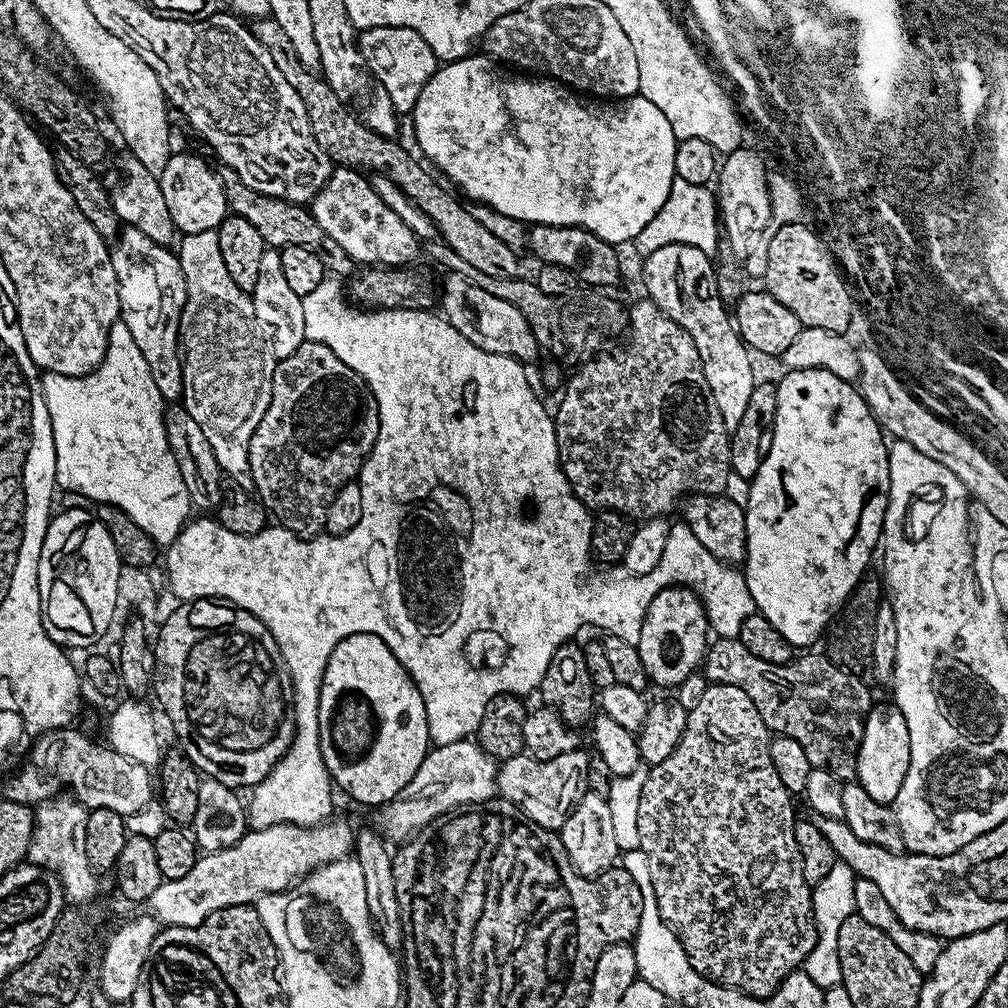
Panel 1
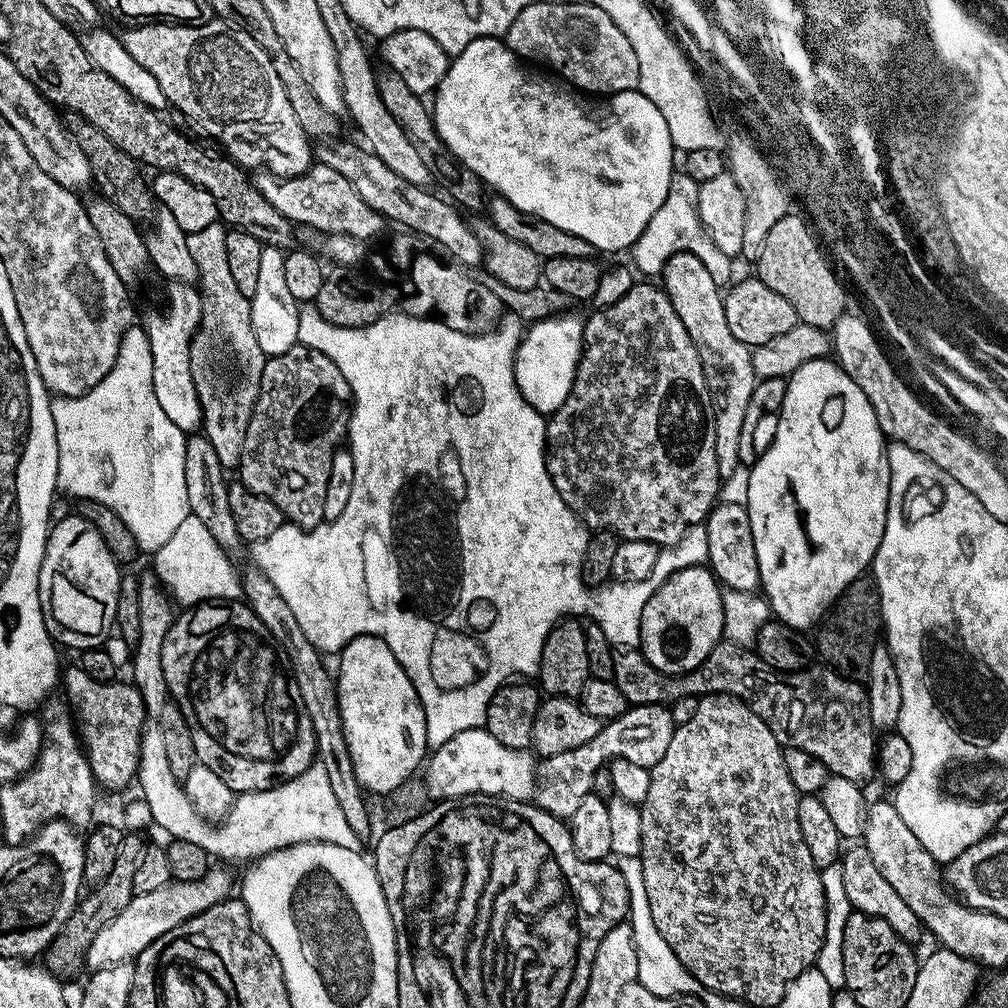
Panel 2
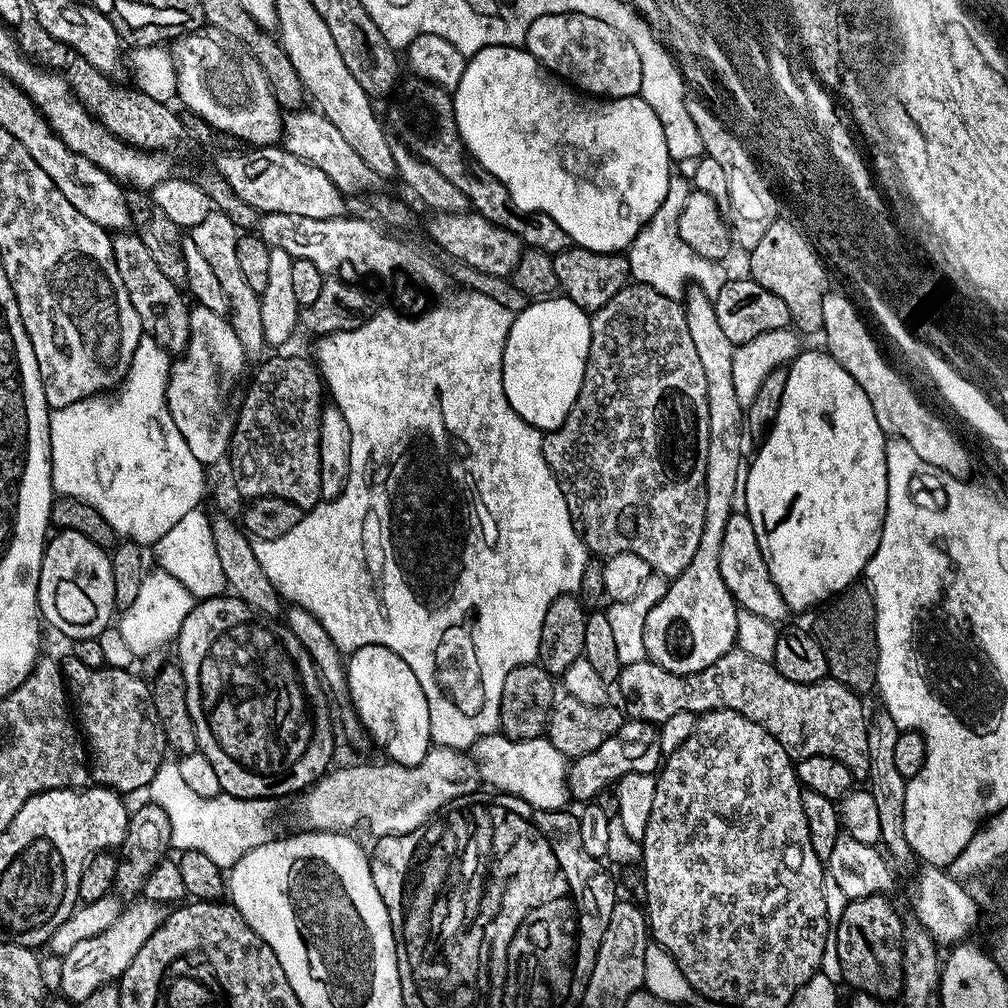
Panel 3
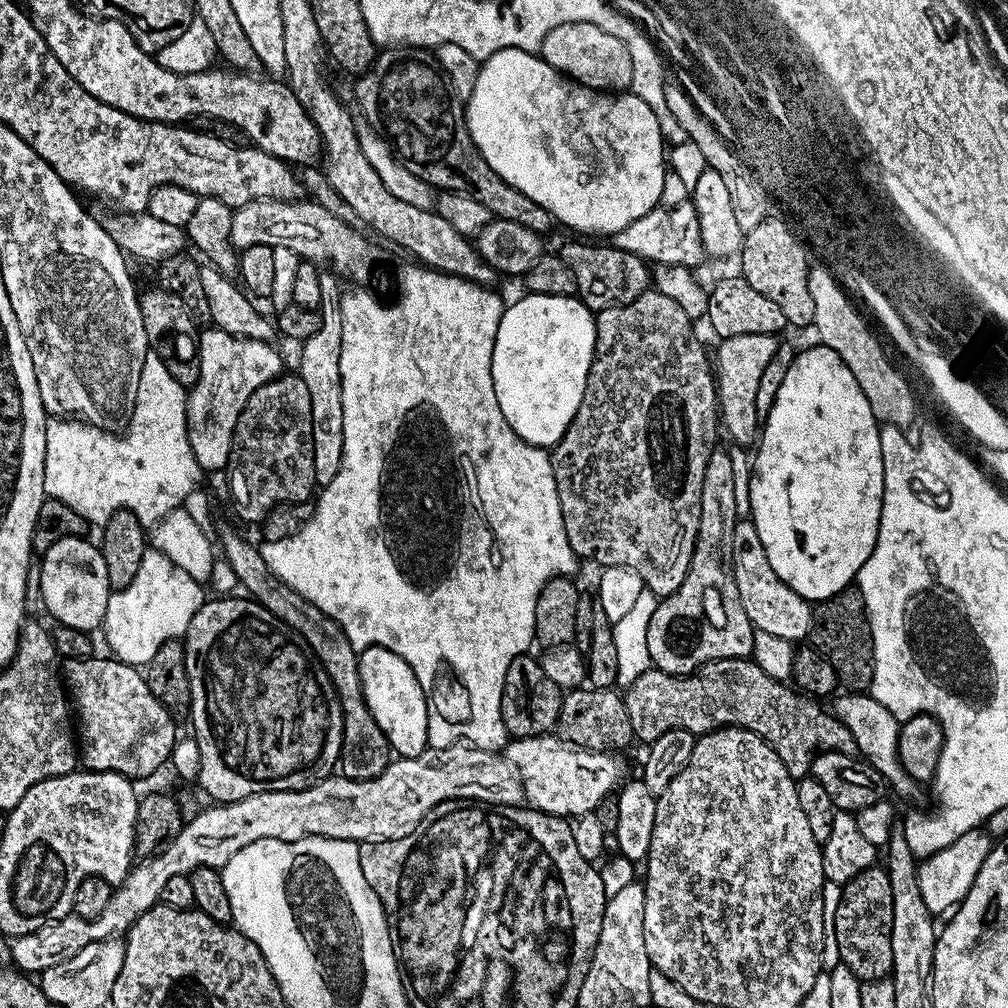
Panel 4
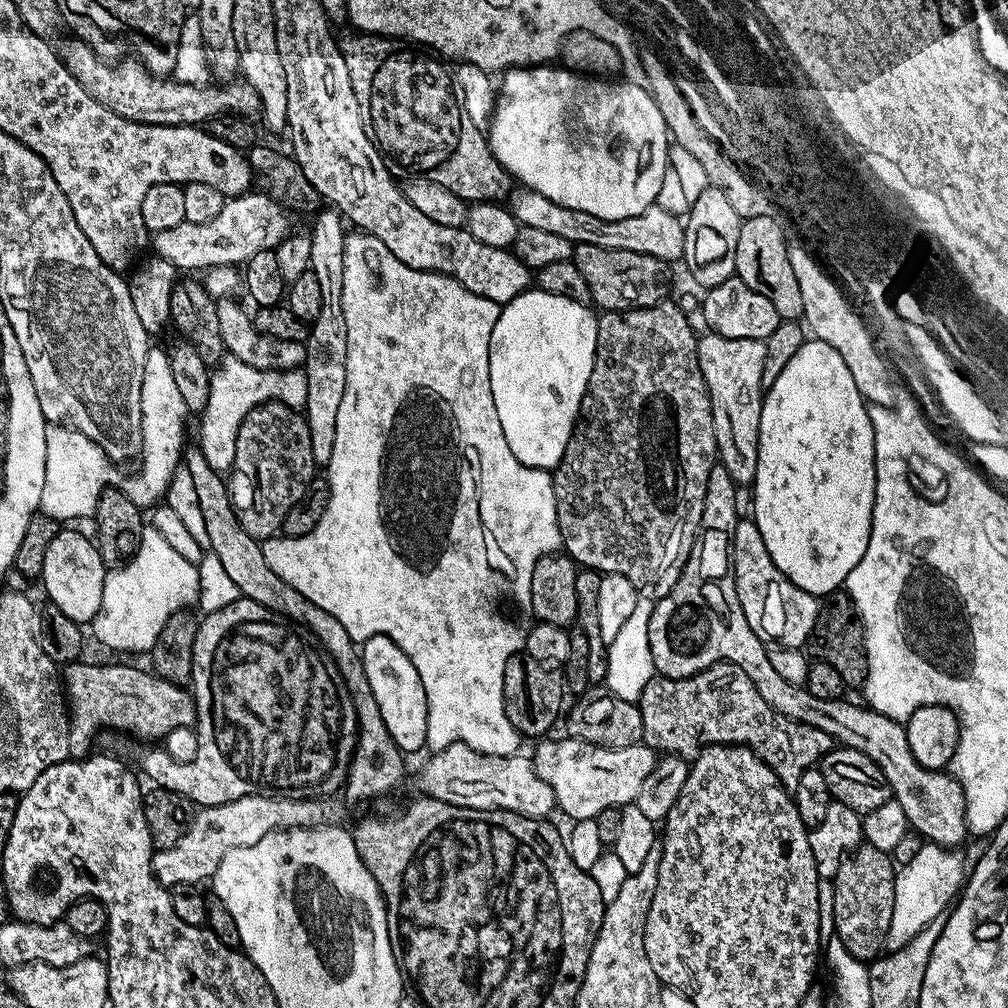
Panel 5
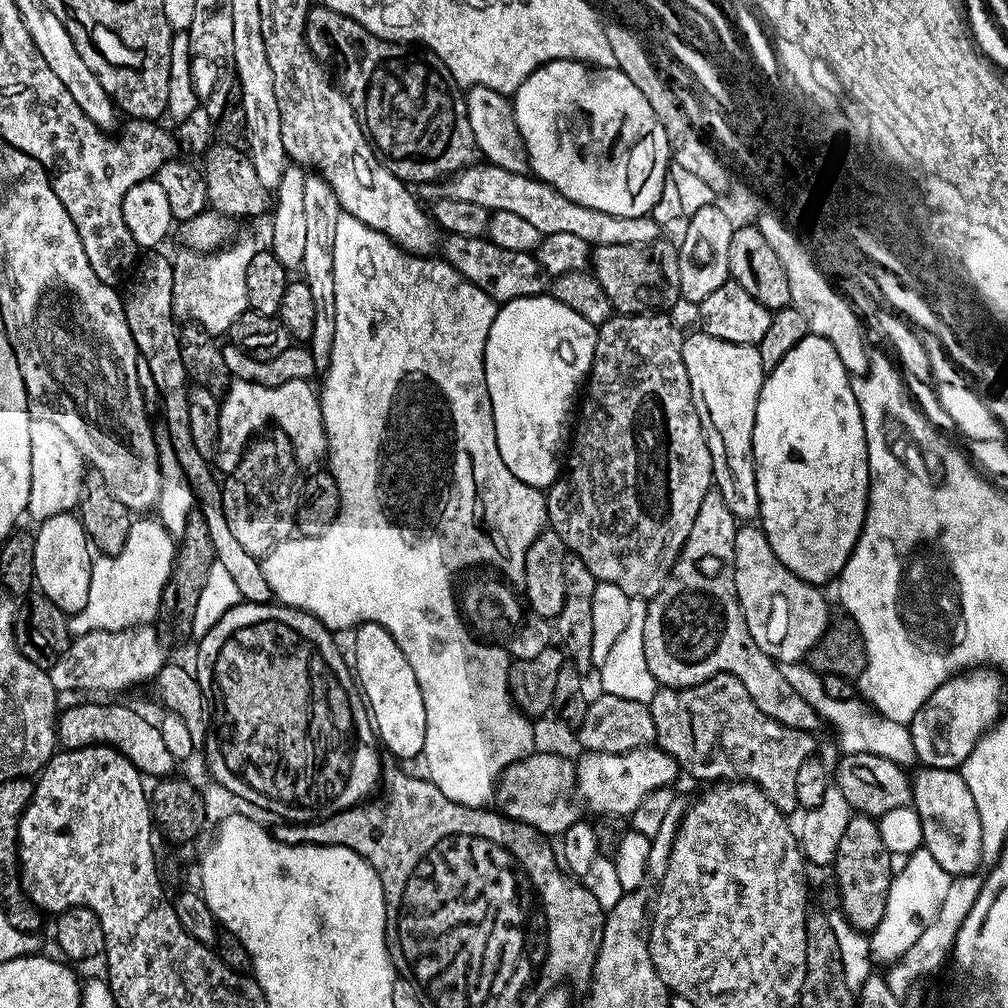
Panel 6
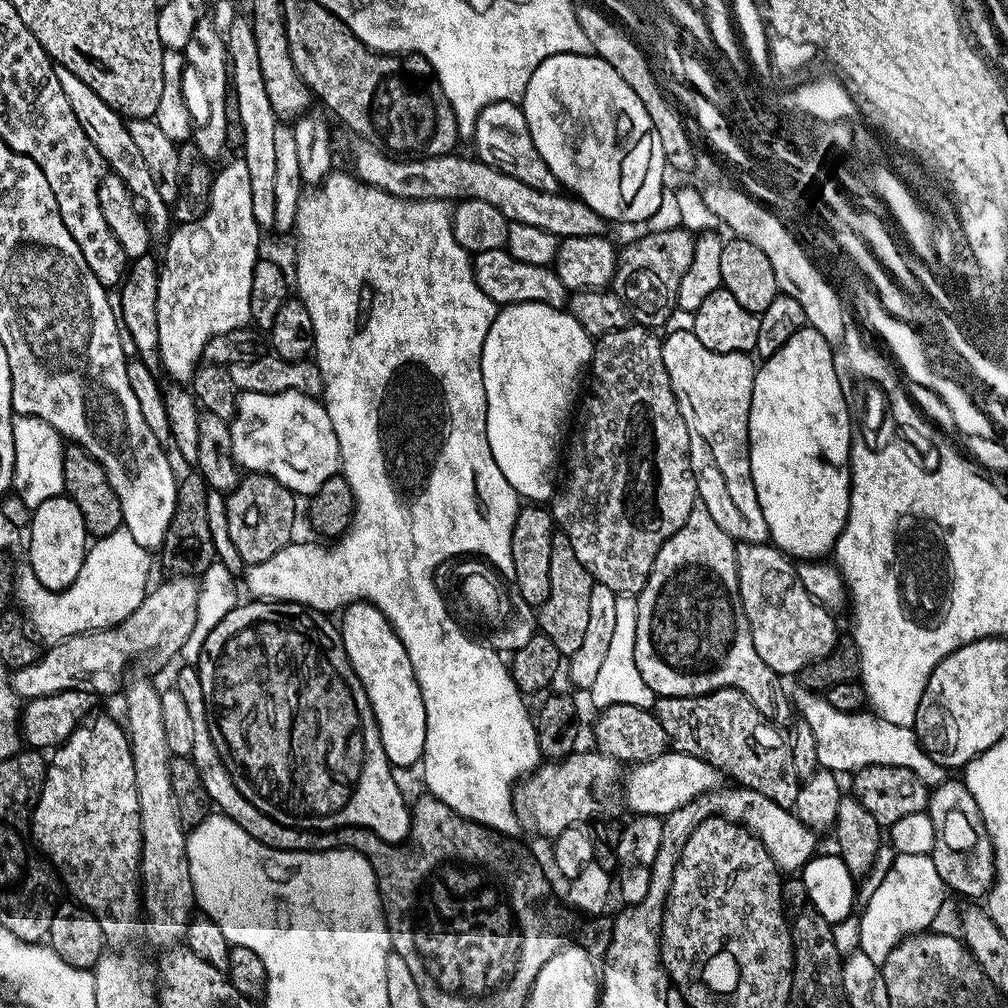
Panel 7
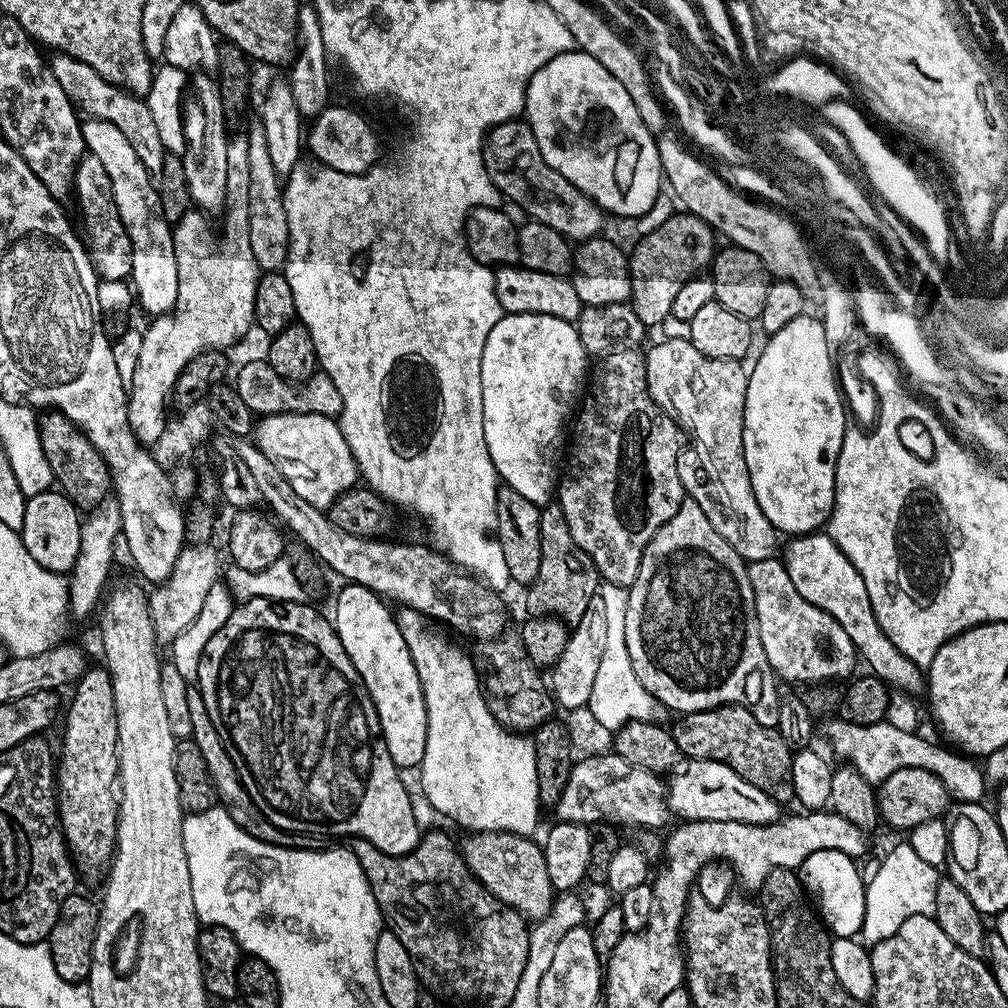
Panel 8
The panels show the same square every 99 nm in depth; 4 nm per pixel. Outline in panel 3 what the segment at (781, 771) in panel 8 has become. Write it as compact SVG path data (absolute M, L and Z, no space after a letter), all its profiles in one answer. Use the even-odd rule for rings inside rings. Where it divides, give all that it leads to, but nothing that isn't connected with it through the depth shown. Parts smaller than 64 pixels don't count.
M733 650L718 658L718 662L706 666L701 672L687 677L668 672L647 658L634 664L626 664L620 669L619 686L620 696L624 699L623 711L633 720L643 720L661 726L674 714L703 714L714 712L717 708L729 708L765 728L786 749L793 761L799 762L811 756L833 756L851 770L853 781L867 781L870 774L870 720L864 717L864 704L860 701L863 699L857 693L851 692L845 684L839 684L834 679L825 678L816 684L795 684L790 682L790 678L782 678L774 663L750 658L750 654Z

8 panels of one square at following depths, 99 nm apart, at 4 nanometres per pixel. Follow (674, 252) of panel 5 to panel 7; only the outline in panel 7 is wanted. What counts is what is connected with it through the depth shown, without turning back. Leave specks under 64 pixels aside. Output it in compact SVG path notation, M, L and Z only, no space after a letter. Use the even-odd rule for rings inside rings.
M357 143L352 152L352 164L355 175L366 184L389 192L392 196L407 200L481 200L490 202L509 220L526 226L538 226L538 230L546 230L558 238L566 236L603 236L606 221L590 206L563 191L543 192L534 190L534 186L526 186L526 182L518 182L518 178L510 178L502 170L482 162L478 158L468 156L421 156L419 158L397 158L389 154L383 147L375 144Z

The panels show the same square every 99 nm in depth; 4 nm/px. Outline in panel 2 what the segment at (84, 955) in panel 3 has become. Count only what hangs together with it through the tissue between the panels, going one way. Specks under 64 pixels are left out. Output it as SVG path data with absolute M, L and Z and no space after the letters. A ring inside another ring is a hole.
M209 867L208 873L194 882L172 880L166 886L158 886L158 890L150 890L150 894L135 894L132 901L118 913L115 918L90 942L88 959L89 969L111 968L114 964L131 961L140 955L146 946L150 946L162 934L176 928L183 922L210 910L210 906L221 904L233 895L232 876L224 868Z

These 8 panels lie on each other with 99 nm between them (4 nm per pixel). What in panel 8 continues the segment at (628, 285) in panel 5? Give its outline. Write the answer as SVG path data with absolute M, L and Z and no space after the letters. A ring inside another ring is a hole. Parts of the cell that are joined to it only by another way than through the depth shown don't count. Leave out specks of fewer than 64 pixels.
M680 210L670 215L653 233L641 235L636 249L628 256L628 273L634 314L645 326L660 324L671 317L674 298L686 282L703 273L718 251L717 233L701 216Z

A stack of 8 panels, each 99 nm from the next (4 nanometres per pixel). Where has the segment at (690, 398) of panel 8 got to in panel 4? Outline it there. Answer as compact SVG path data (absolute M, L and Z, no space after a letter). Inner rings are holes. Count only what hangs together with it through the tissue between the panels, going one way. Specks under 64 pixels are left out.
M738 334L726 336L719 341L720 349L714 352L714 375L718 389L718 416L722 428L732 435L736 444L755 445L758 440L758 418L756 403L758 402L758 382L762 378L762 370L774 358L778 343L776 336L770 334Z

